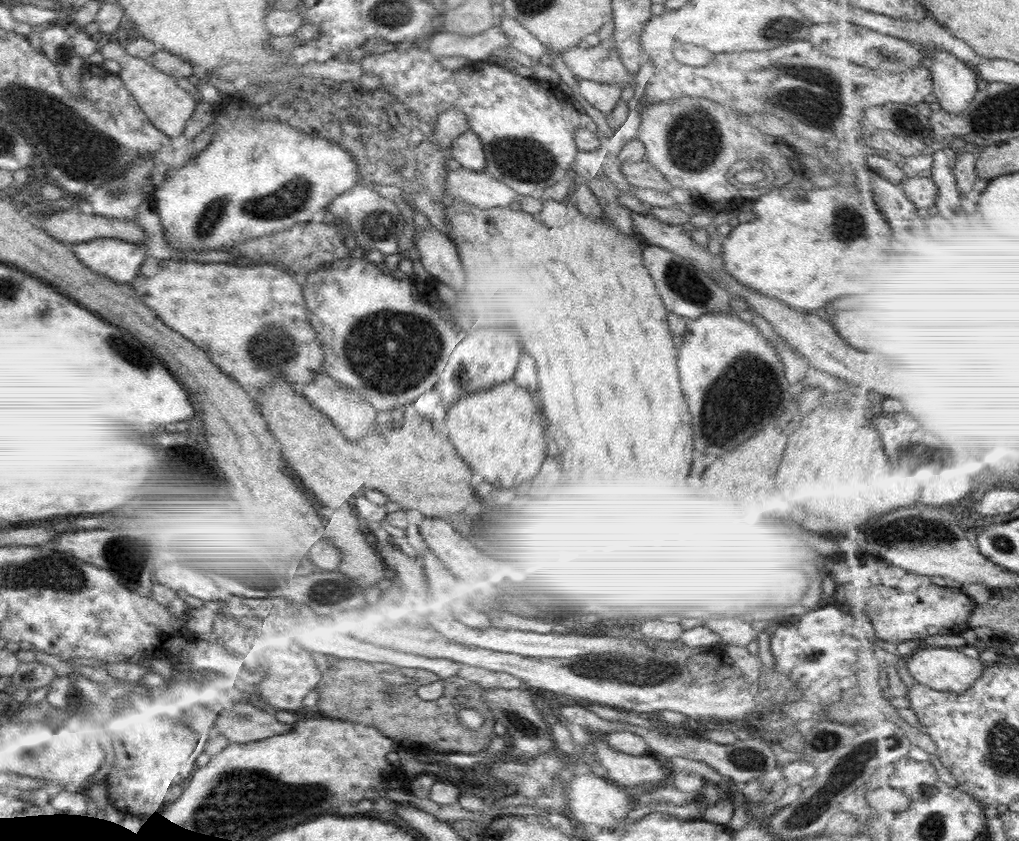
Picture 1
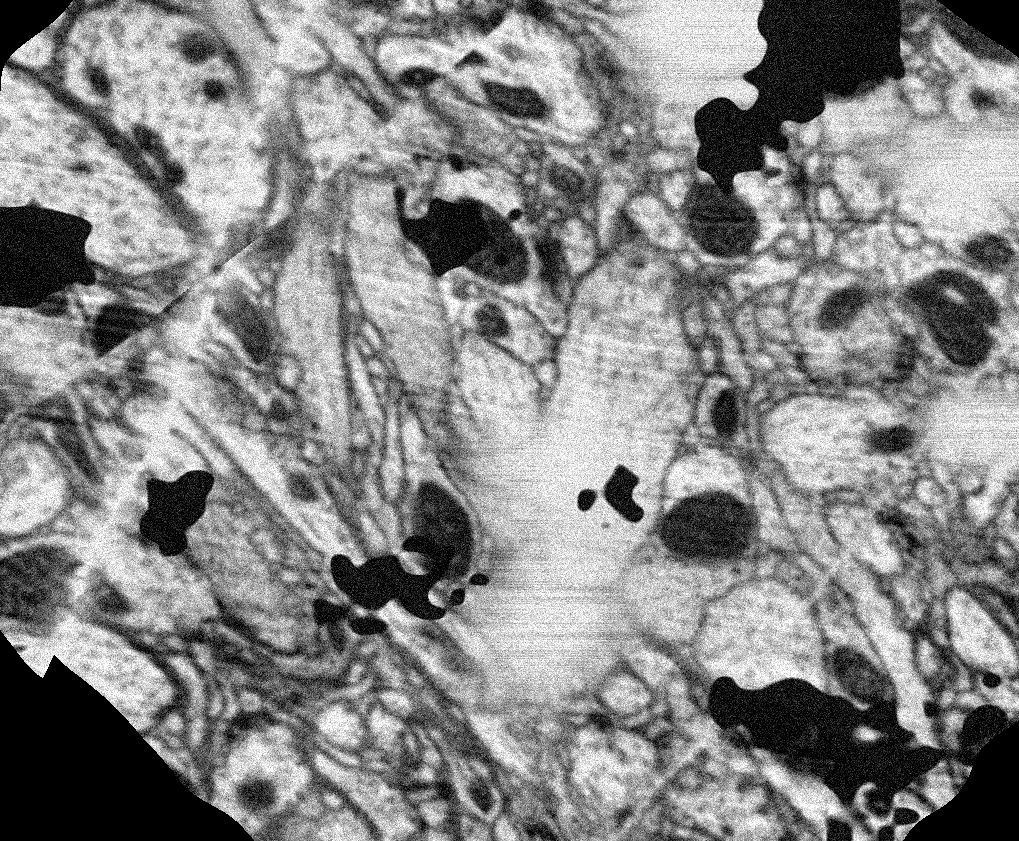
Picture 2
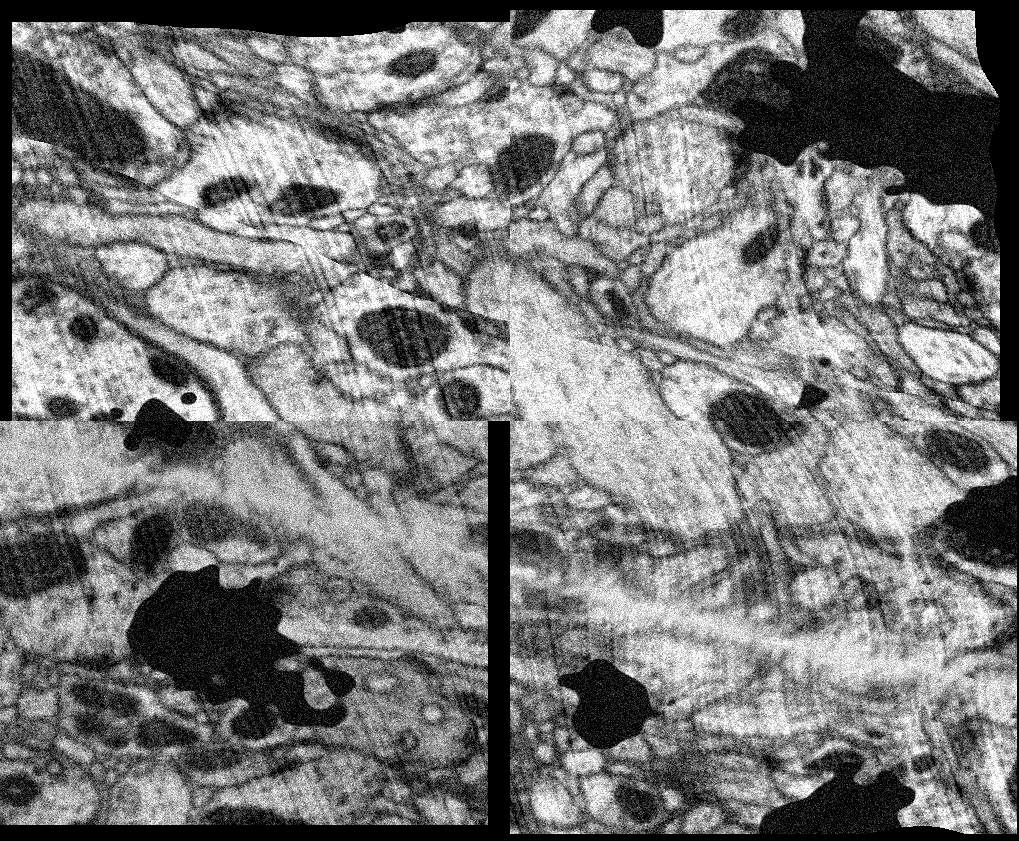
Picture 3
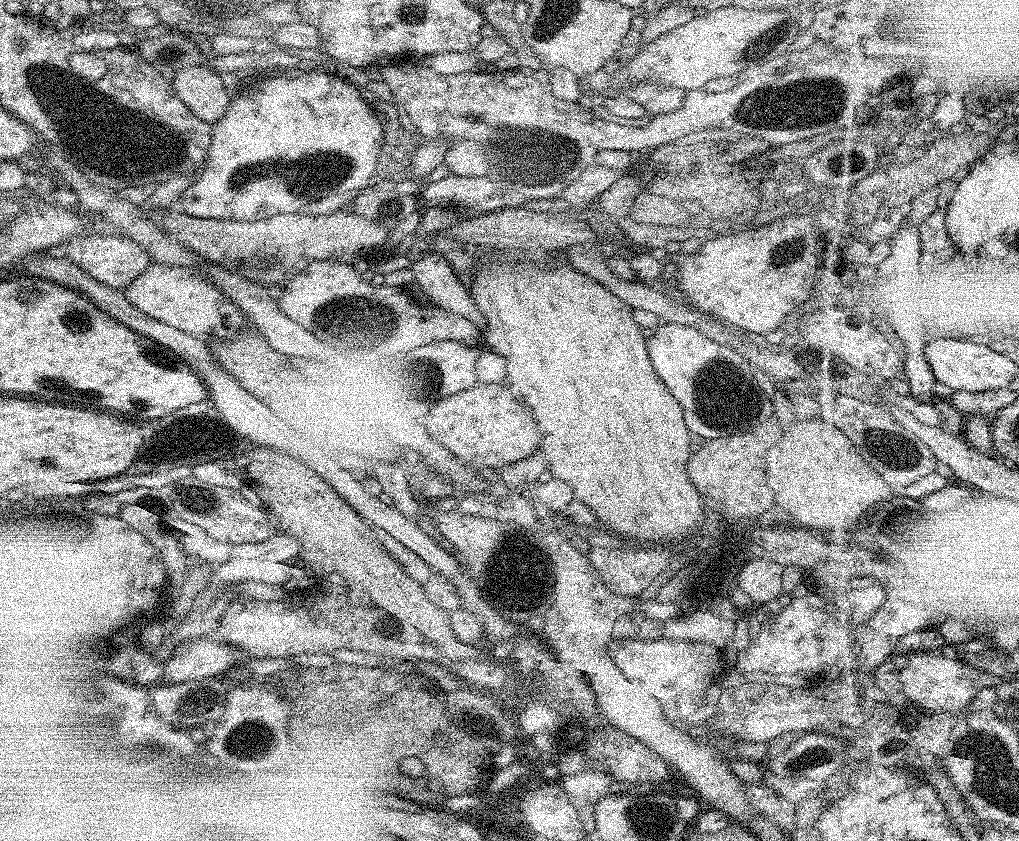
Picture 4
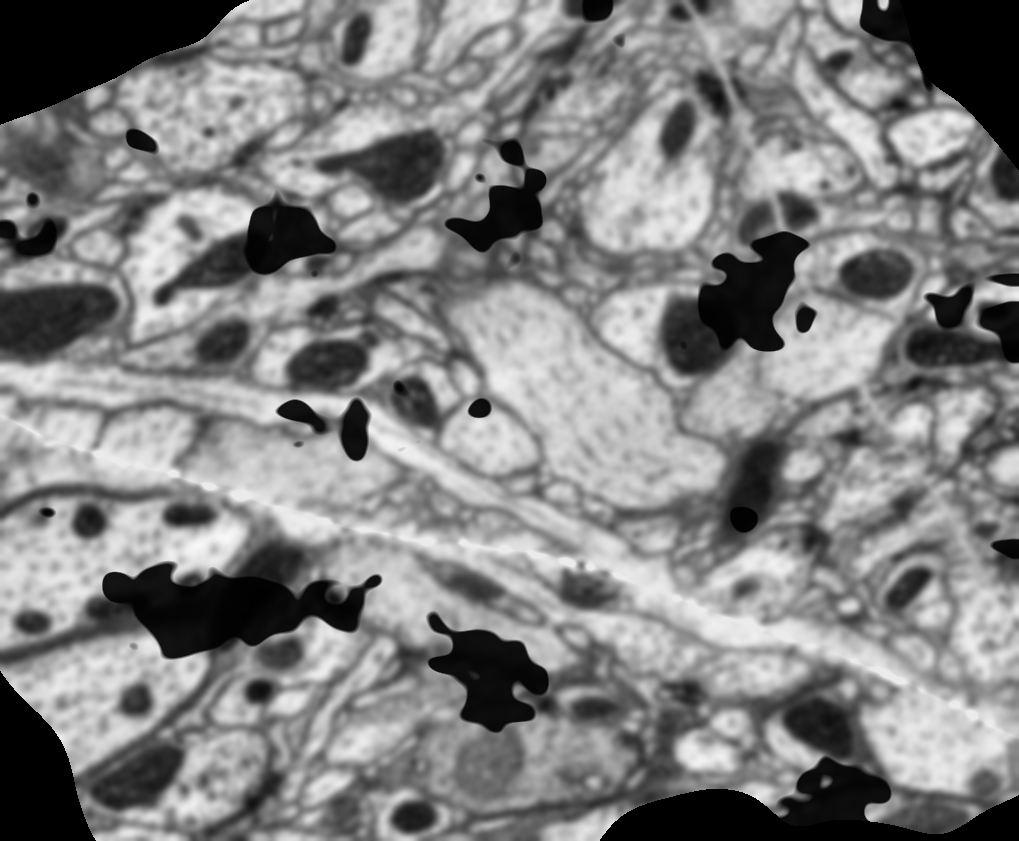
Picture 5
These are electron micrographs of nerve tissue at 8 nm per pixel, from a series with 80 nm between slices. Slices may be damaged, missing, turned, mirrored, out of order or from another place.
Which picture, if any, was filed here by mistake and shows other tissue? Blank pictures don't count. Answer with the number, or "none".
none

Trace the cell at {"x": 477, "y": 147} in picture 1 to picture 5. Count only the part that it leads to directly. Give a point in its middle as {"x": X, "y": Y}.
{"x": 353, "y": 201}

